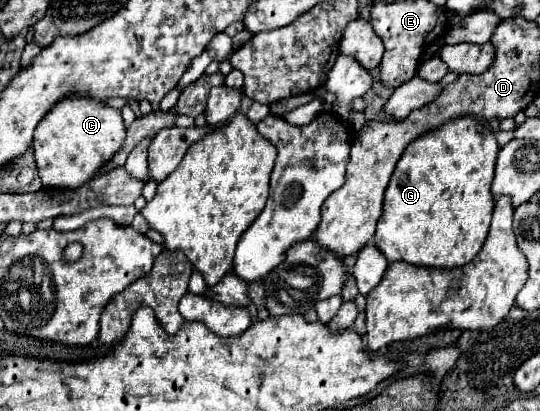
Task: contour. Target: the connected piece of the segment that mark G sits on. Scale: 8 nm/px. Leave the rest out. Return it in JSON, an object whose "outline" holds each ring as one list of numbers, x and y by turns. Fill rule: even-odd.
{"outline":[[457,117,411,141,403,151,389,187,373,237,387,261,453,269,469,263,485,243,493,195,491,181,497,139,477,117]]}

